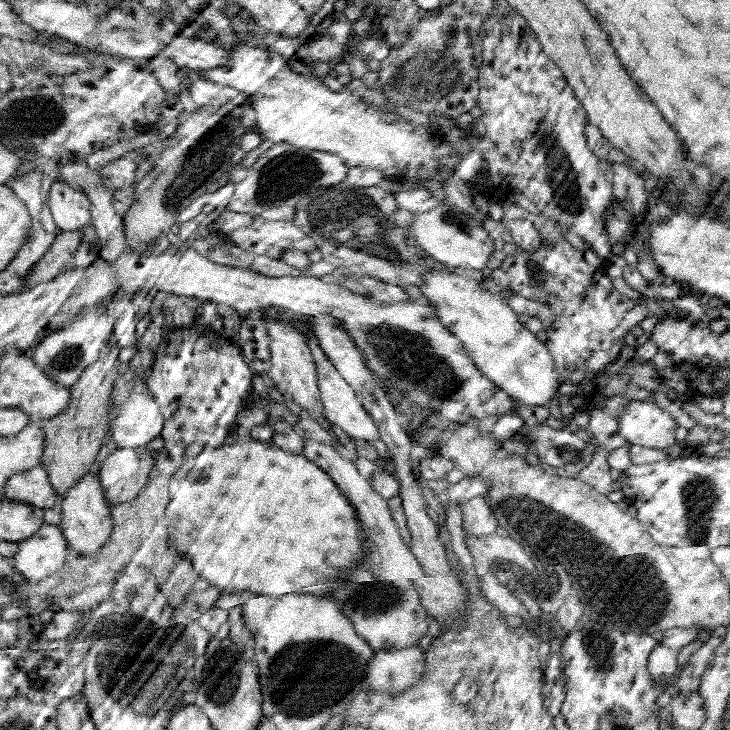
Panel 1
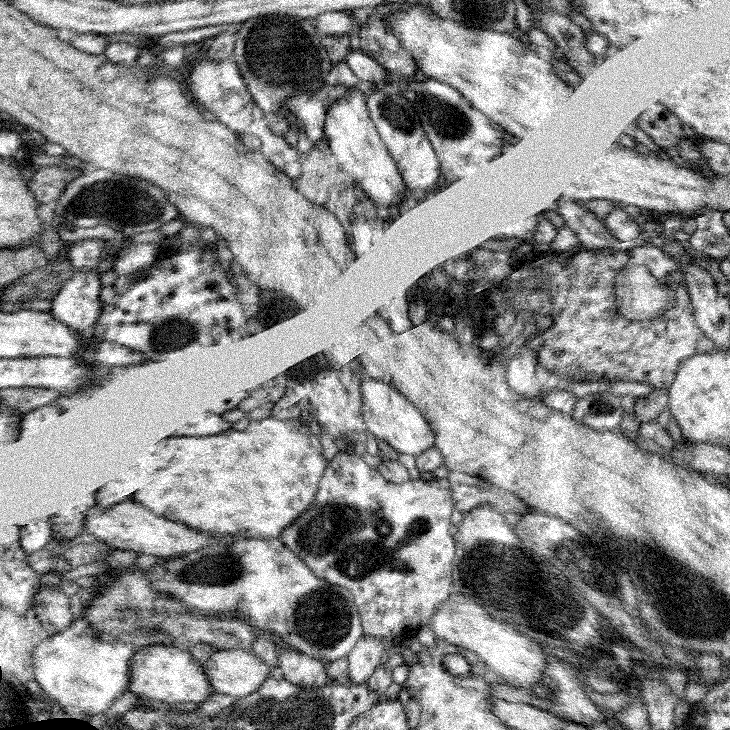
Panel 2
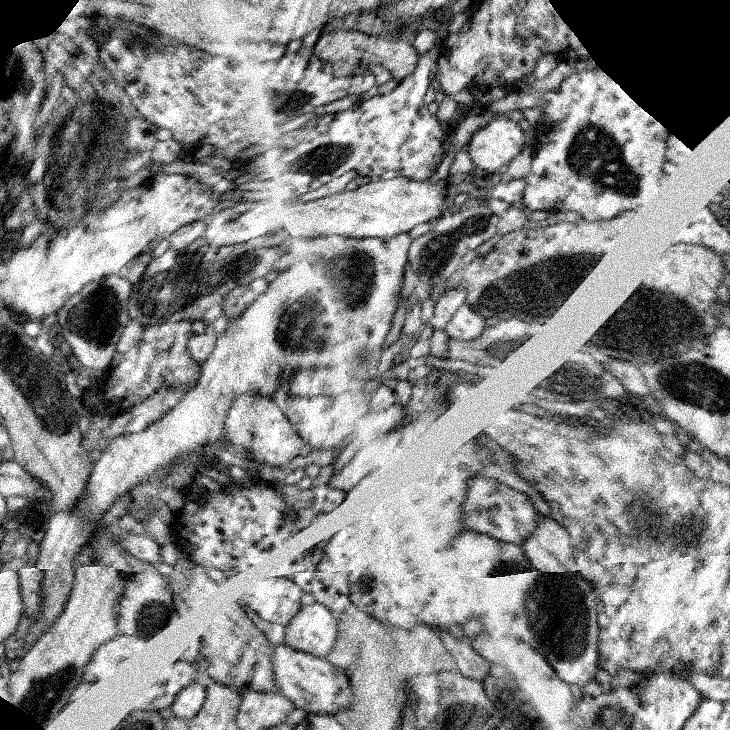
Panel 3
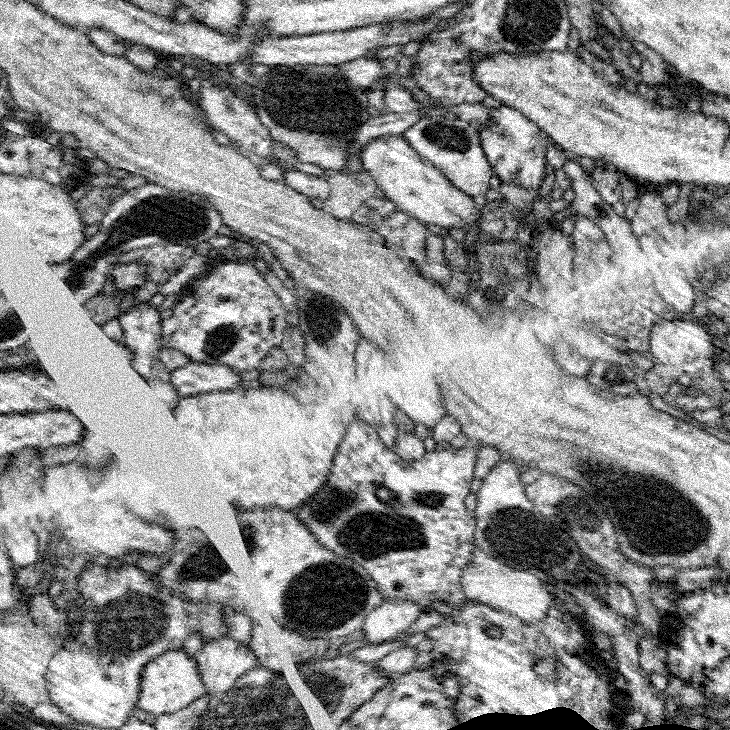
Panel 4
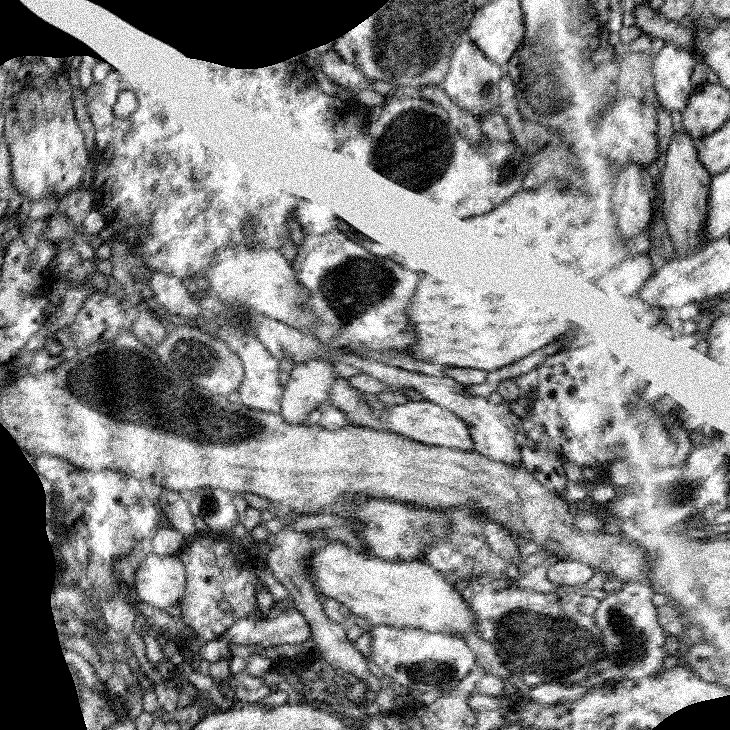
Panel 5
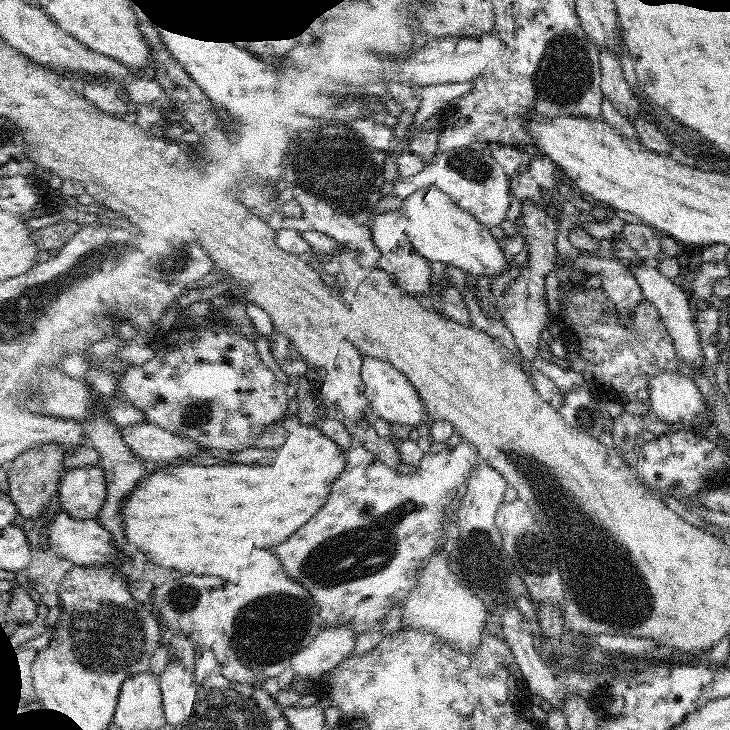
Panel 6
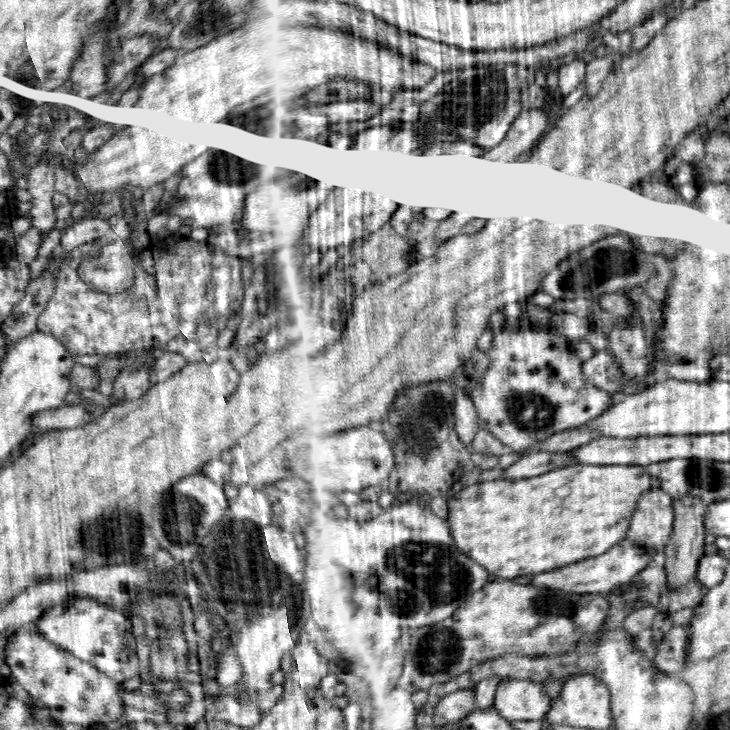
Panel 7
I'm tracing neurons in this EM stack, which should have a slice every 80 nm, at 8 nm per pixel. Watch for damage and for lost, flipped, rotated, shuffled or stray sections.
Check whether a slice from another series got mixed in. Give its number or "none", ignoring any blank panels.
none

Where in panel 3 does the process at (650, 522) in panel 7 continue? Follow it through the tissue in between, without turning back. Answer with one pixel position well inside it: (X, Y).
(312, 628)

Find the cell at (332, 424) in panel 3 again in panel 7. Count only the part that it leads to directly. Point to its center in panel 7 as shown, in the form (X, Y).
(364, 459)

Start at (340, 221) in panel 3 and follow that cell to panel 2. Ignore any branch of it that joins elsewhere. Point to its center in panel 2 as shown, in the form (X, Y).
(350, 131)

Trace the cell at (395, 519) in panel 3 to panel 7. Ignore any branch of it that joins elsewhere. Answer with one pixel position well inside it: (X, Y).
(543, 524)

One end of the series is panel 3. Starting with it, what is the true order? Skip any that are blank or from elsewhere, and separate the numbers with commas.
3, 1, 5, 6, 4, 2, 7

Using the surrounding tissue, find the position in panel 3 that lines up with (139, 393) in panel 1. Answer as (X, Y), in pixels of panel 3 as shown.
(260, 589)

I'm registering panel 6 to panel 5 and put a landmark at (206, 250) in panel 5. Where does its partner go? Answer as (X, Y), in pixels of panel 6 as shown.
(471, 636)

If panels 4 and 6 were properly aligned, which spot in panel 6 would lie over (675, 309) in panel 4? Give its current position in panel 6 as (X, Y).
(685, 374)

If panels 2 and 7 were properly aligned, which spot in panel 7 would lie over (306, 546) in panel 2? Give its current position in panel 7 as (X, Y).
(456, 584)

